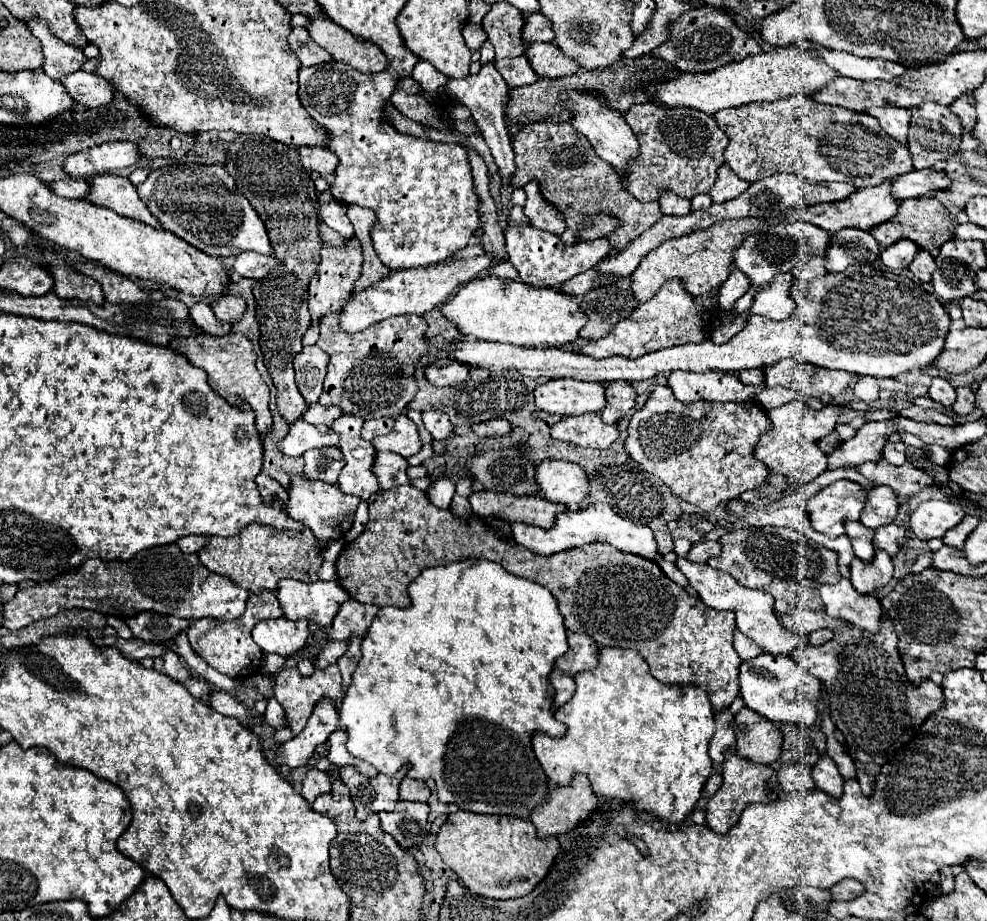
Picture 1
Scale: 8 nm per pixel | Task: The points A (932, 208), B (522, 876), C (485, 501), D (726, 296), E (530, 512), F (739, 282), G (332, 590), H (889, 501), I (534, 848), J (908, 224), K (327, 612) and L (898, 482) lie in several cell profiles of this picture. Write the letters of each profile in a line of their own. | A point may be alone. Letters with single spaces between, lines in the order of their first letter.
A J
B I
C E
D F
G K
H
L

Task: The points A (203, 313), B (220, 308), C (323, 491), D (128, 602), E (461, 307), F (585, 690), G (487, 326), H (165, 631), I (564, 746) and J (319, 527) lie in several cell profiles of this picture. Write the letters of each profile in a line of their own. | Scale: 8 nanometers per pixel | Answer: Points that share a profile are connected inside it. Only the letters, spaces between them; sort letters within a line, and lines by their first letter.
A
B
C J
D
E G
F I
H

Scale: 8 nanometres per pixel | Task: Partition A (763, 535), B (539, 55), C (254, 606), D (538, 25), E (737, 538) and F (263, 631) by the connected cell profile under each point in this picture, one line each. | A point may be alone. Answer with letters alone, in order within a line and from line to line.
A E
B
C
D
F

